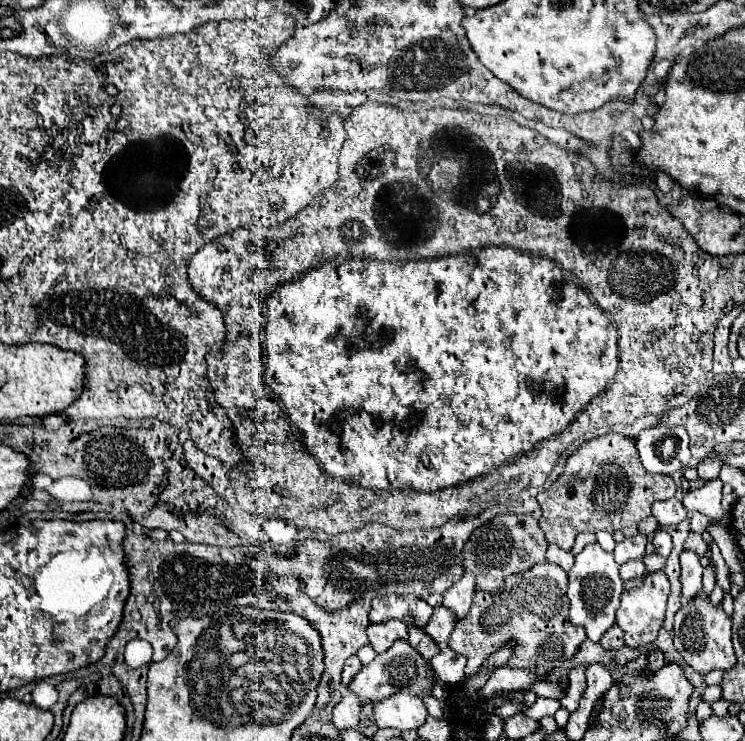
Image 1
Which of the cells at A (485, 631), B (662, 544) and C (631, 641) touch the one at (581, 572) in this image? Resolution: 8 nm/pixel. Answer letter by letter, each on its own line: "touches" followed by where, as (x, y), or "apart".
A: touches (568, 609)
B: apart
C: touches (618, 605)

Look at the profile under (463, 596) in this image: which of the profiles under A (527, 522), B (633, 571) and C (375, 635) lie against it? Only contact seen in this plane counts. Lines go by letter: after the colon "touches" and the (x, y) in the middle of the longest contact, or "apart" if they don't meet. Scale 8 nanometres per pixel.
A: touches (473, 579)
B: apart
C: apart

